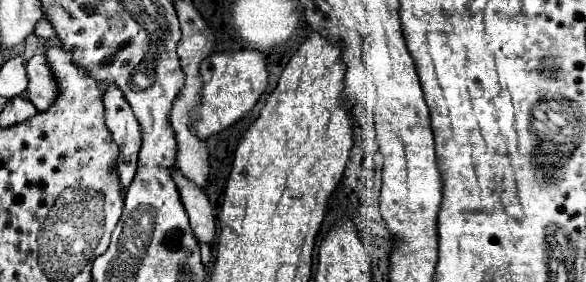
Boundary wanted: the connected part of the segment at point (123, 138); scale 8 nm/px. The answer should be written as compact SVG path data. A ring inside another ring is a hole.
M109 87L103 95L105 103L105 123L113 141L119 145L119 157L115 163L115 173L121 179L121 187L127 189L137 173L137 157L141 149L141 131L139 123L123 99L123 93L117 87Z

